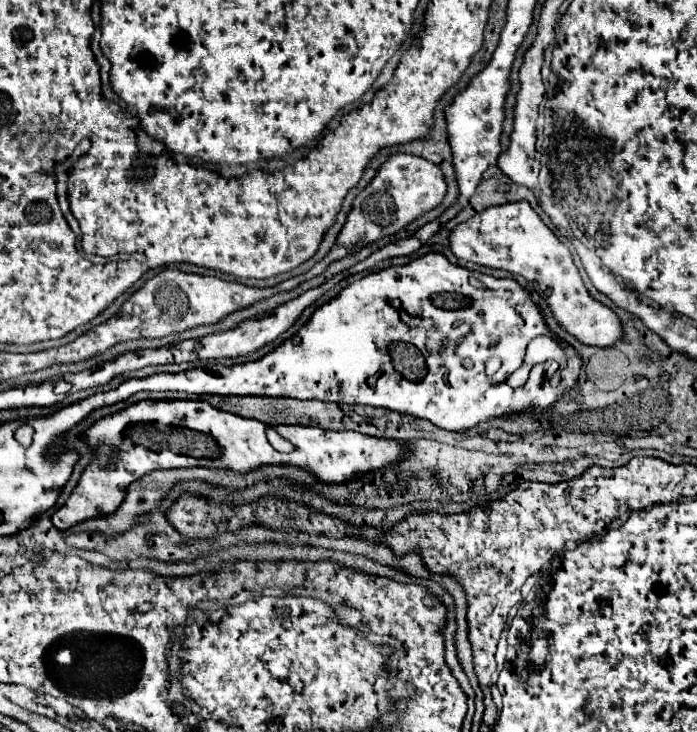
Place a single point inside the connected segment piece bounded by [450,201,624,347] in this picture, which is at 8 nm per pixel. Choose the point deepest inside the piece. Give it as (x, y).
(512, 236)

